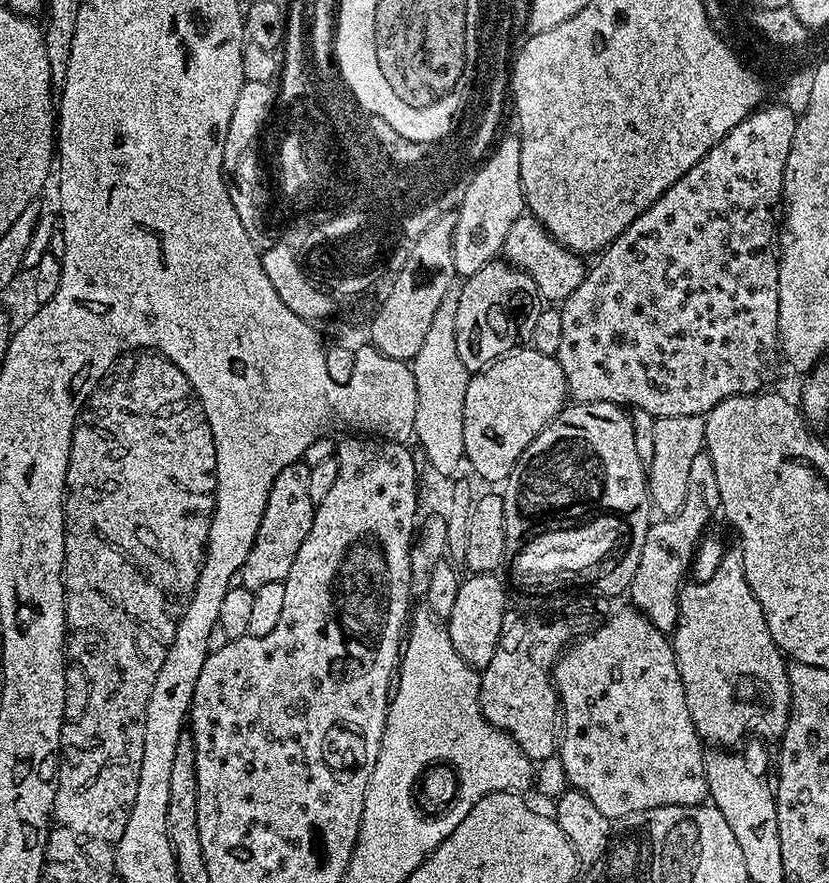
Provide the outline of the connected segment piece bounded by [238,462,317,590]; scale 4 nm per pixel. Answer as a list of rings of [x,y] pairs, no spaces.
[[[289,462],[286,470],[278,470],[278,478],[272,479],[270,494],[266,498],[266,510],[262,510],[262,522],[258,526],[256,542],[246,554],[246,562],[238,573],[238,580],[245,588],[256,589],[269,582],[287,580],[306,534],[314,522],[316,503],[310,498],[310,468],[303,462]]]

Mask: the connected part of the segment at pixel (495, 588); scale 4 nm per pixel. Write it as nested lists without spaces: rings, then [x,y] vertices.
[[[472,574],[461,583],[458,598],[454,598],[454,610],[448,615],[448,637],[458,654],[470,667],[483,670],[494,658],[494,650],[500,641],[504,605],[504,584],[496,574]]]

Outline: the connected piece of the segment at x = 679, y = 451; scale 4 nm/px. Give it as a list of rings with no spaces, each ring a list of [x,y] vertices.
[[[661,416],[654,426],[654,462],[647,469],[648,491],[657,513],[672,516],[686,502],[690,466],[705,447],[703,416]]]

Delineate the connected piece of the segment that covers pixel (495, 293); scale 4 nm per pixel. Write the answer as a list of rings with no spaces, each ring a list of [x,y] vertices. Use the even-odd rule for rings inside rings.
[[[495,258],[482,266],[473,276],[467,277],[459,285],[460,297],[458,298],[458,318],[456,319],[456,345],[458,358],[464,363],[469,373],[475,374],[481,368],[505,356],[517,346],[523,345],[531,337],[534,322],[538,322],[538,314],[542,307],[542,297],[534,278],[526,274],[515,264]]]

